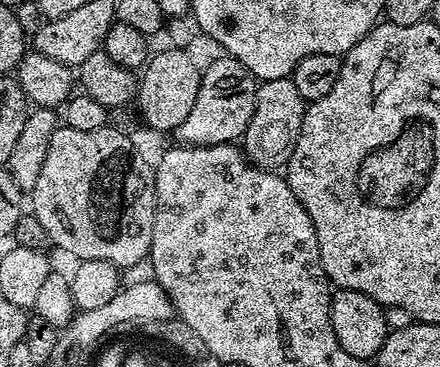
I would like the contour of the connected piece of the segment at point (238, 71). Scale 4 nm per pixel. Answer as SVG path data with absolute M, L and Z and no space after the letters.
M220 54L209 68L203 69L200 78L198 99L190 109L186 122L178 129L185 145L190 144L231 144L239 141L244 135L246 126L250 126L250 118L256 105L256 89L258 81L255 76L232 56Z

